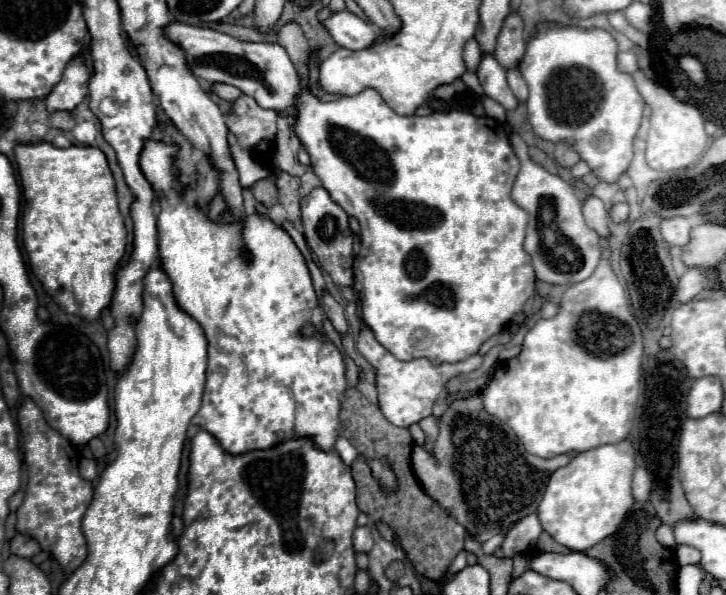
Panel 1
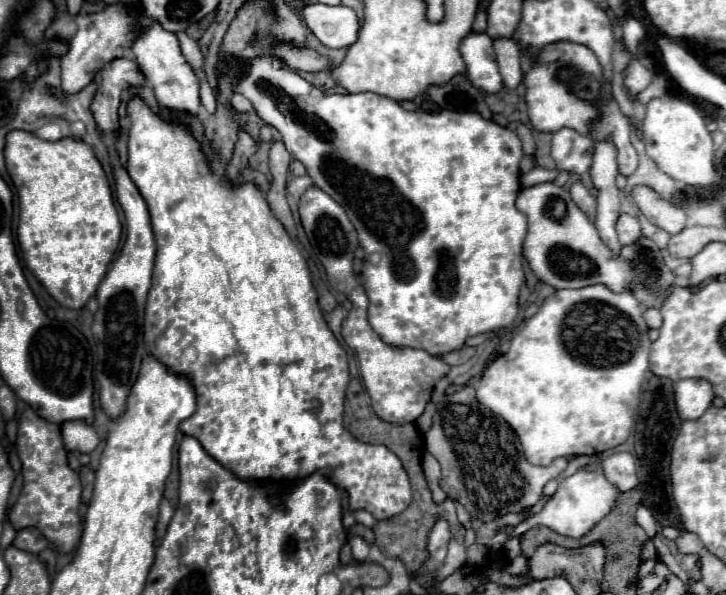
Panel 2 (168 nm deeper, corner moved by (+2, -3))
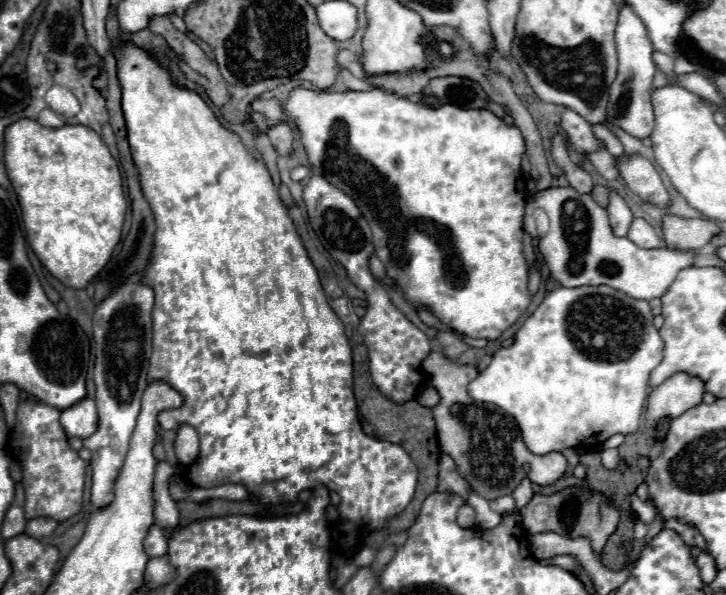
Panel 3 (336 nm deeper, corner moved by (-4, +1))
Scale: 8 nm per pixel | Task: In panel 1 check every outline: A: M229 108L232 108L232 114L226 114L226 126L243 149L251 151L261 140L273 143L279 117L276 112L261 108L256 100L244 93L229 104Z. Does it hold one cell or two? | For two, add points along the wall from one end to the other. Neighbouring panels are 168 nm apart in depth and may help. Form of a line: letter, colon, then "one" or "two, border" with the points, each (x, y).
A: one

